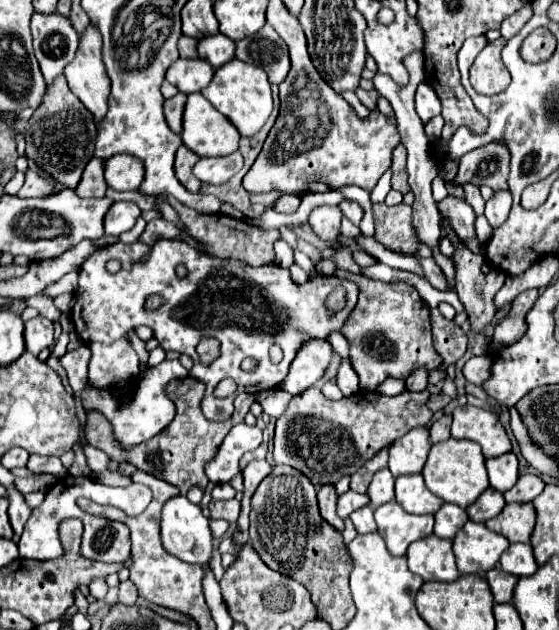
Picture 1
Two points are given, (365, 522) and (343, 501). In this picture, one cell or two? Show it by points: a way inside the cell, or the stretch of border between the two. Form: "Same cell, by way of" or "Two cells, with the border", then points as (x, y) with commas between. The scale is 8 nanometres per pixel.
Two cells, with the border (349, 517), (349, 515), (351, 515), (353, 511), (356, 511), (357, 509), (360, 509), (361, 507), (370, 504)

